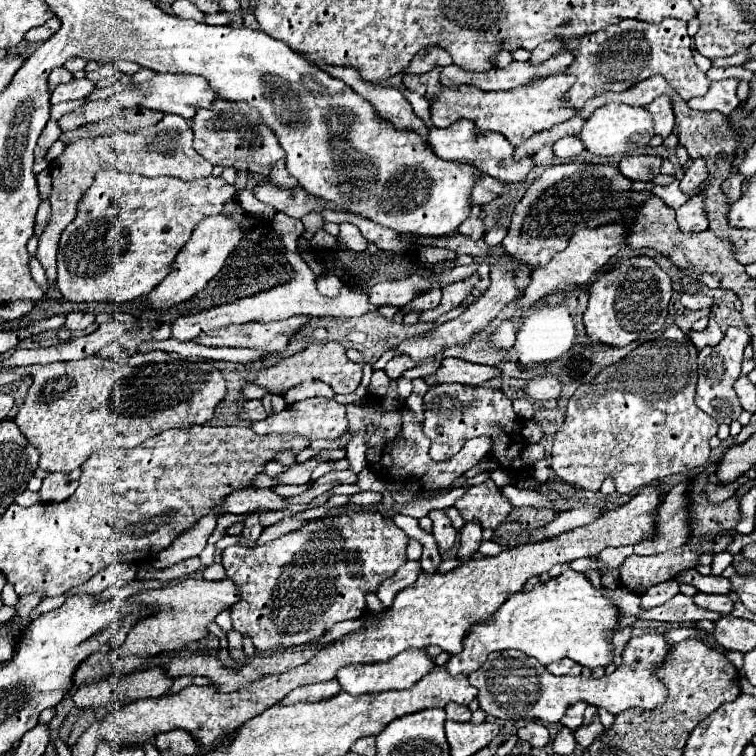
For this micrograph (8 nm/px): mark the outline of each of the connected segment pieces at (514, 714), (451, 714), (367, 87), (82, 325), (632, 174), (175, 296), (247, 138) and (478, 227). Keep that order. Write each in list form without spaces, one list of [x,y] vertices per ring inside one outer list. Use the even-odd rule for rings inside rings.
[[[650,633],[642,637],[632,637],[622,651],[622,665],[614,673],[600,679],[594,677],[556,677],[548,673],[534,657],[528,657],[520,651],[498,651],[490,653],[484,665],[468,675],[468,681],[478,689],[478,703],[486,715],[498,719],[524,719],[536,717],[542,721],[558,723],[566,711],[576,701],[586,701],[596,707],[606,707],[612,715],[622,713],[630,707],[654,709],[666,701],[666,687],[658,677],[654,677],[652,667],[660,663],[670,645],[660,633]]]
[[[448,703],[446,707],[446,715],[448,715],[448,719],[452,719],[452,721],[470,721],[470,715],[472,715],[472,711],[466,707],[466,705],[460,705],[460,703]]]
[[[324,63],[320,67],[328,75],[332,75],[332,77],[344,81],[346,85],[350,85],[366,101],[372,101],[372,105],[376,107],[380,117],[384,117],[386,121],[392,121],[398,129],[416,129],[416,133],[420,133],[424,137],[424,141],[428,139],[428,127],[422,119],[418,119],[414,115],[410,103],[404,101],[404,99],[396,101],[396,93],[400,93],[400,89],[380,85],[380,83],[366,83],[366,81],[360,79],[356,69],[352,71],[348,67],[330,67],[330,65],[324,65]]]
[[[68,313],[64,327],[70,329],[70,331],[82,331],[92,323],[94,323],[94,315],[92,313]]]
[[[634,155],[634,157],[624,157],[618,165],[620,165],[620,171],[622,171],[628,179],[648,181],[648,179],[640,179],[640,155]]]
[[[218,213],[218,215],[206,217],[204,221],[200,221],[200,225],[196,225],[196,229],[192,231],[190,241],[176,255],[176,261],[172,263],[168,277],[160,285],[156,285],[156,289],[152,289],[152,295],[146,297],[146,307],[150,307],[150,309],[170,309],[170,307],[174,307],[182,301],[192,299],[222,269],[224,261],[236,249],[240,239],[242,239],[242,229],[234,221],[232,215]]]
[[[216,99],[208,109],[196,109],[196,115],[192,117],[192,131],[194,131],[194,149],[212,165],[238,167],[240,171],[242,169],[248,171],[250,165],[274,165],[278,159],[284,159],[286,155],[276,135],[266,125],[262,125],[258,113],[246,103]],[[228,105],[234,105],[236,109],[226,113],[224,107]]]
[[[474,205],[474,207],[472,207],[470,217],[458,227],[458,233],[464,233],[464,235],[472,237],[474,241],[476,241],[476,239],[482,239],[482,235],[484,235],[484,223],[482,223],[482,219],[478,217],[480,209],[482,209],[480,205]]]

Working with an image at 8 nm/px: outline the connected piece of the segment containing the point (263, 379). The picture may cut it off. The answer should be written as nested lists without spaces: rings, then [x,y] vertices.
[[[314,341],[304,351],[298,351],[294,355],[290,355],[290,357],[276,357],[274,365],[270,365],[270,367],[248,369],[244,373],[246,373],[246,379],[250,383],[266,387],[274,395],[286,395],[288,389],[296,387],[298,383],[302,383],[306,379],[324,381],[334,389],[334,393],[348,395],[348,393],[354,393],[354,389],[360,385],[362,365],[358,365],[358,363],[354,363],[354,361],[350,361],[346,357],[346,349],[344,349],[342,343],[338,343],[338,341],[324,341],[324,343]]]

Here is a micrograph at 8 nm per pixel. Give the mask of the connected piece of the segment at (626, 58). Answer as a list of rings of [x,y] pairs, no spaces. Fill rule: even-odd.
[[[666,17],[660,23],[624,19],[600,33],[592,33],[592,37],[576,37],[576,41],[568,41],[568,45],[560,45],[560,41],[546,41],[532,51],[530,61],[532,65],[538,65],[560,51],[570,51],[576,57],[568,69],[560,71],[576,77],[576,83],[562,97],[562,103],[572,109],[582,109],[588,99],[606,91],[626,91],[652,75],[662,75],[684,101],[704,95],[710,85],[706,73],[702,73],[694,63],[692,37],[686,33],[686,21],[672,17]]]

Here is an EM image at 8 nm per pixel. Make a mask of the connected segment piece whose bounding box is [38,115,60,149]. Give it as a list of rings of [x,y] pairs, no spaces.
[[[54,115],[54,117],[46,123],[46,127],[44,127],[44,131],[42,131],[40,139],[38,139],[38,147],[40,147],[40,149],[50,149],[50,145],[52,145],[54,141],[58,141],[58,137],[60,137],[60,127],[58,127],[56,115]]]

